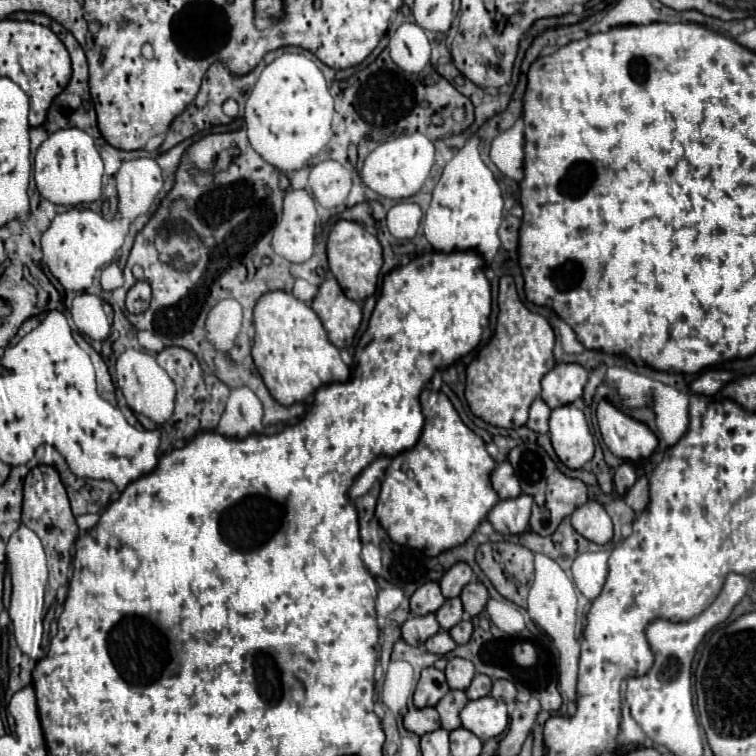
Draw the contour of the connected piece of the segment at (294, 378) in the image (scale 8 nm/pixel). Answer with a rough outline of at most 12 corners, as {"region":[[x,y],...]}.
{"region":[[290,292],[254,308],[254,364],[282,406],[350,368]]}

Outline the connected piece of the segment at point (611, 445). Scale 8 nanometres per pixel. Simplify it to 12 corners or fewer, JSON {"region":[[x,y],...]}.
{"region":[[608,400],[596,416],[604,444],[622,460],[656,450],[656,434]]}

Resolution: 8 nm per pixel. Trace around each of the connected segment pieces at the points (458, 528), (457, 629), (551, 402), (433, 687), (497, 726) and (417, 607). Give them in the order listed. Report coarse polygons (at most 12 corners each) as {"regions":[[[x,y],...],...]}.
{"regions":[[[446,394],[392,458],[376,518],[438,556],[500,500],[496,462]],[[466,618],[450,630],[458,644],[472,636],[472,620]],[[556,364],[542,378],[540,398],[550,408],[582,398],[588,372]],[[424,668],[414,692],[418,708],[436,706],[448,692],[442,670]],[[484,696],[460,712],[462,726],[482,742],[502,734],[508,710]],[[426,582],[412,598],[412,614],[424,616],[444,604],[438,582]]]}

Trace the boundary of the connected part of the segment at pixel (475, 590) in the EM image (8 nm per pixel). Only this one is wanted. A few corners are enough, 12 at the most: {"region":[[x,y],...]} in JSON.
{"region":[[474,580],[460,598],[468,616],[478,616],[488,602],[488,590]]}

